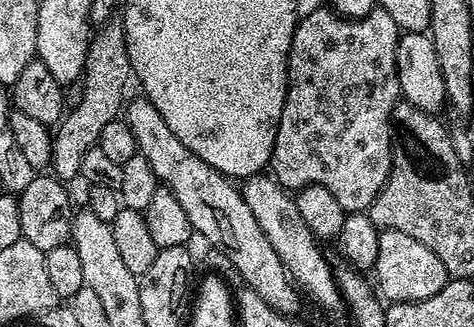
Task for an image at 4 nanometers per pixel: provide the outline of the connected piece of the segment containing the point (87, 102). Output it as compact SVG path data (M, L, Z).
M109 20L95 27L88 39L86 64L82 81L82 100L65 113L62 121L55 127L52 135L51 173L61 180L76 178L82 168L82 156L90 152L99 143L102 128L106 124L117 121L121 117L125 105L124 89L128 86L128 78L133 77L130 56L126 52L126 36L124 24L120 20Z

